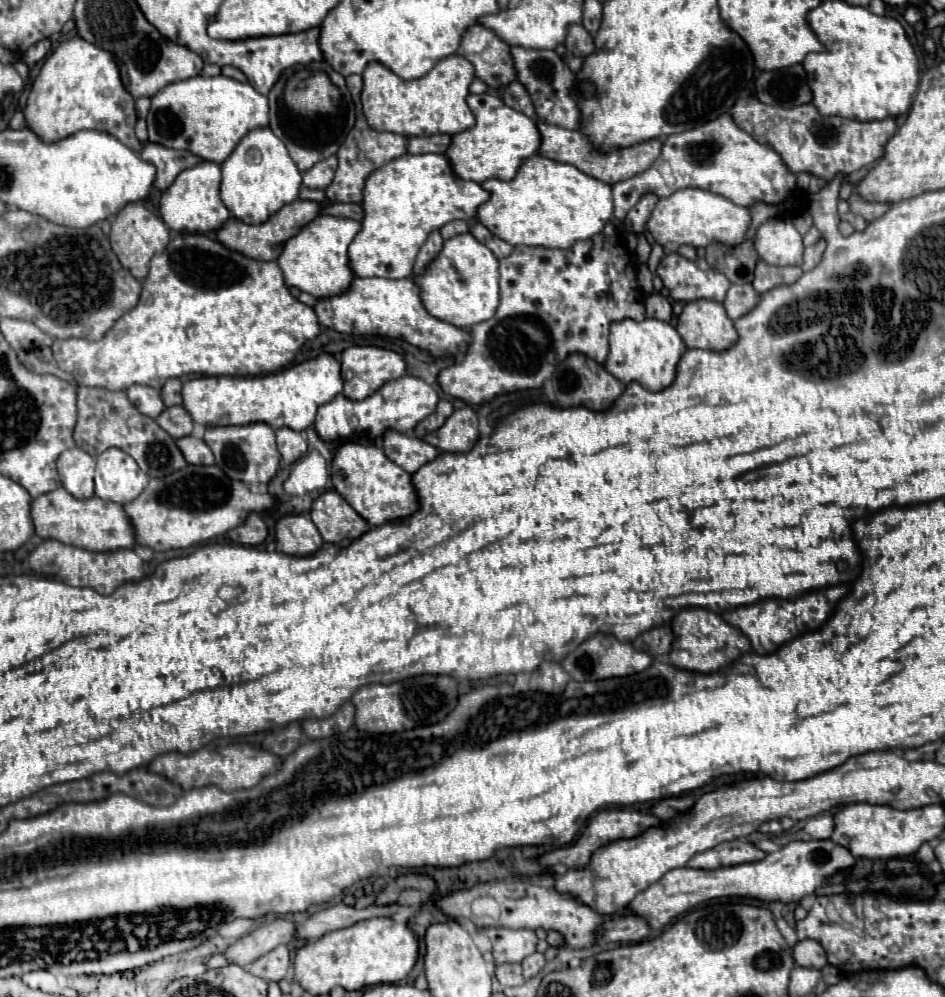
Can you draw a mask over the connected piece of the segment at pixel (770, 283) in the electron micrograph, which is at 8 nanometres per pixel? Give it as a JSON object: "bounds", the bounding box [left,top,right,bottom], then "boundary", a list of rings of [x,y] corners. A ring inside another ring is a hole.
{"bounds":[754,263,802,293],"boundary":[[[758,263],[756,275],[754,275],[754,287],[760,293],[766,293],[780,285],[792,285],[800,279],[802,269],[800,267],[770,267],[766,263]]]}

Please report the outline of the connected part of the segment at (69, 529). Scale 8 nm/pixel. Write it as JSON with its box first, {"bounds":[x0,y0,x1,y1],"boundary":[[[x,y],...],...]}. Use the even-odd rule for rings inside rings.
{"bounds":[32,487,136,551],"boundary":[[[64,487],[40,495],[32,501],[32,519],[36,527],[36,535],[42,539],[56,539],[60,543],[68,543],[74,547],[84,547],[88,551],[118,551],[118,549],[134,549],[136,535],[132,523],[120,503],[102,501],[100,497],[92,497],[80,501],[72,497]]]}

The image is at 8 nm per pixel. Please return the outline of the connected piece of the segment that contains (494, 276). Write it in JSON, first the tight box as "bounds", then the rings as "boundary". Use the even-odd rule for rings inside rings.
{"bounds":[414,233,500,327],"boundary":[[[472,233],[448,239],[440,255],[432,261],[432,267],[428,267],[424,275],[414,277],[414,281],[420,285],[426,309],[456,327],[472,327],[490,319],[500,303],[498,259],[484,243],[476,241]]]}

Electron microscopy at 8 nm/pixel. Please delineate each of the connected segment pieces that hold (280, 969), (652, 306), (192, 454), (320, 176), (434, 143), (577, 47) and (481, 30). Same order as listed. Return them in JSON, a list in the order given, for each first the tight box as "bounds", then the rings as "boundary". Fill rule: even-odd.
[{"bounds":[248,945,290,981],"boundary":[[[280,945],[274,951],[262,955],[260,959],[256,959],[248,967],[248,971],[252,975],[262,977],[266,981],[280,981],[280,979],[284,979],[288,969],[290,969],[290,953],[288,953],[286,945]]]},{"bounds":[646,293,672,321],"boundary":[[[654,293],[646,297],[646,313],[650,319],[660,319],[660,321],[670,321],[672,319],[672,305],[666,297]]]},{"bounds":[176,435,214,465],"boundary":[[[188,435],[188,437],[176,439],[176,445],[180,447],[180,451],[188,463],[192,463],[192,465],[214,465],[214,455],[202,439]]]},{"bounds":[304,155,338,189],"boundary":[[[334,155],[320,161],[320,163],[316,163],[312,169],[308,169],[304,173],[304,187],[308,187],[308,189],[326,189],[334,179],[336,165],[338,165],[338,161],[336,161]]]},{"bounds":[408,135,452,153],"boundary":[[[428,135],[428,137],[412,137],[408,141],[410,153],[446,153],[452,135]]]},{"bounds":[564,25,596,57],"boundary":[[[576,25],[576,27],[568,29],[568,39],[566,39],[564,45],[576,57],[588,57],[596,51],[594,37],[582,25]]]},{"bounds":[458,25,516,89],"boundary":[[[472,25],[468,29],[460,43],[458,55],[468,59],[476,67],[476,77],[492,89],[508,85],[516,79],[510,45],[482,25]]]}]

